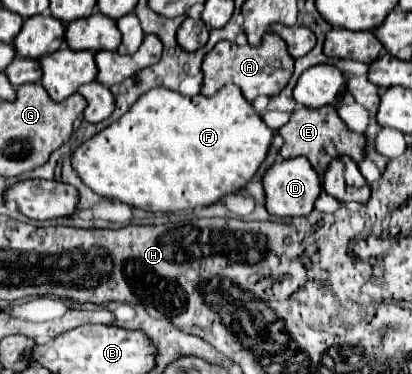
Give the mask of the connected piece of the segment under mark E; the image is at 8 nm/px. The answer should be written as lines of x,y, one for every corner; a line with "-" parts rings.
322,106
322,108
312,108
312,110
310,108
294,110
288,124
284,124
278,130
278,134
284,138
284,146
282,146
280,154
284,158
296,158
296,156
308,158
320,176
324,176
330,162
340,156
348,156
354,162
362,162
366,158
366,136
356,134
350,128
346,128
344,120
338,116
334,106

